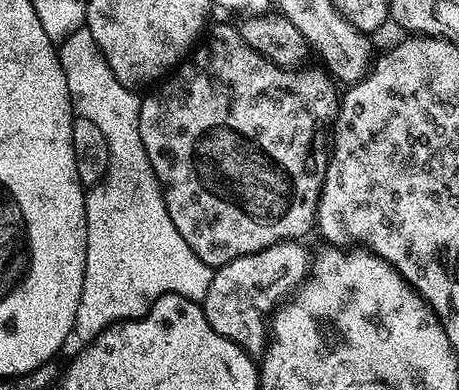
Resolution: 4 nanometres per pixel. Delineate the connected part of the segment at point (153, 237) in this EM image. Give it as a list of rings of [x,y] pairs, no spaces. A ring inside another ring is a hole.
[[[88,27],[75,30],[74,34],[58,44],[58,51],[75,115],[90,118],[90,122],[94,122],[94,126],[102,130],[108,143],[108,173],[99,184],[87,189],[84,198],[86,270],[76,311],[76,327],[70,337],[71,347],[80,350],[91,344],[101,332],[105,332],[112,325],[145,316],[154,301],[166,294],[178,294],[203,302],[206,290],[210,290],[214,269],[202,262],[202,258],[198,258],[194,250],[190,250],[186,238],[178,234],[178,226],[170,222],[170,210],[166,210],[164,190],[150,166],[146,146],[142,146],[142,134],[138,134],[141,97],[133,89],[122,86],[118,78],[114,78],[114,70],[110,70],[102,50],[98,50],[98,42],[94,42],[94,34],[90,34]]]

